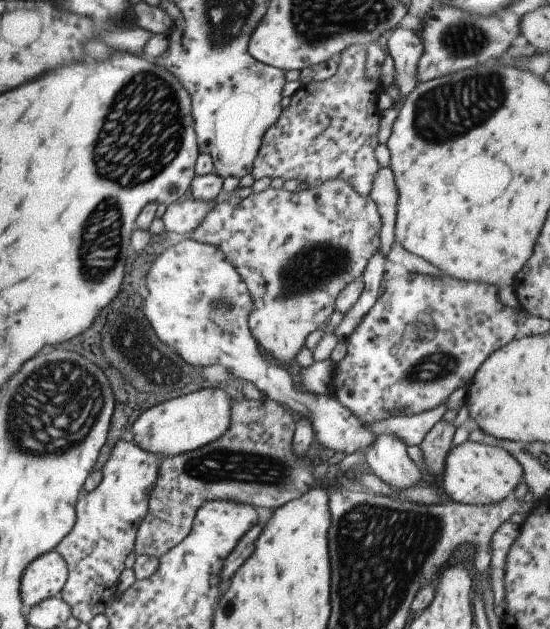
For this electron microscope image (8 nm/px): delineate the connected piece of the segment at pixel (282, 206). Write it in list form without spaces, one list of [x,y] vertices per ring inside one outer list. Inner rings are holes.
[[[333,179],[333,181],[327,181],[327,183],[319,185],[319,187],[298,188],[296,191],[291,192],[283,187],[271,187],[260,193],[253,192],[245,199],[236,197],[234,193],[226,195],[223,199],[219,199],[219,203],[207,213],[207,217],[201,221],[201,225],[188,236],[191,236],[195,241],[207,243],[207,245],[217,245],[217,249],[225,255],[225,259],[243,277],[243,281],[245,281],[247,289],[251,293],[251,311],[247,315],[247,321],[249,321],[253,337],[257,340],[259,347],[263,347],[269,355],[278,361],[280,366],[283,366],[288,365],[305,348],[305,341],[310,333],[319,329],[318,327],[321,327],[325,321],[329,321],[331,314],[334,312],[333,303],[335,303],[339,293],[349,283],[362,277],[369,259],[373,257],[373,253],[379,248],[379,233],[381,233],[381,216],[379,216],[379,210],[372,198],[357,193],[357,190],[353,189],[353,186],[348,181]]]

